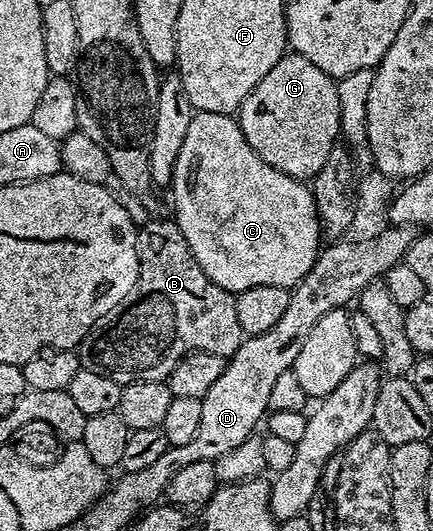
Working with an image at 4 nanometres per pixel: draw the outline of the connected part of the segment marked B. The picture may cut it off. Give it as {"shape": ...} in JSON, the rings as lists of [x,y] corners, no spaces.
{"shape":[[[172,218],[137,227],[137,290],[112,315],[101,320],[76,348],[81,370],[121,384],[164,383],[184,355],[202,351],[228,360],[243,342],[237,300],[210,283],[190,253]]]}

